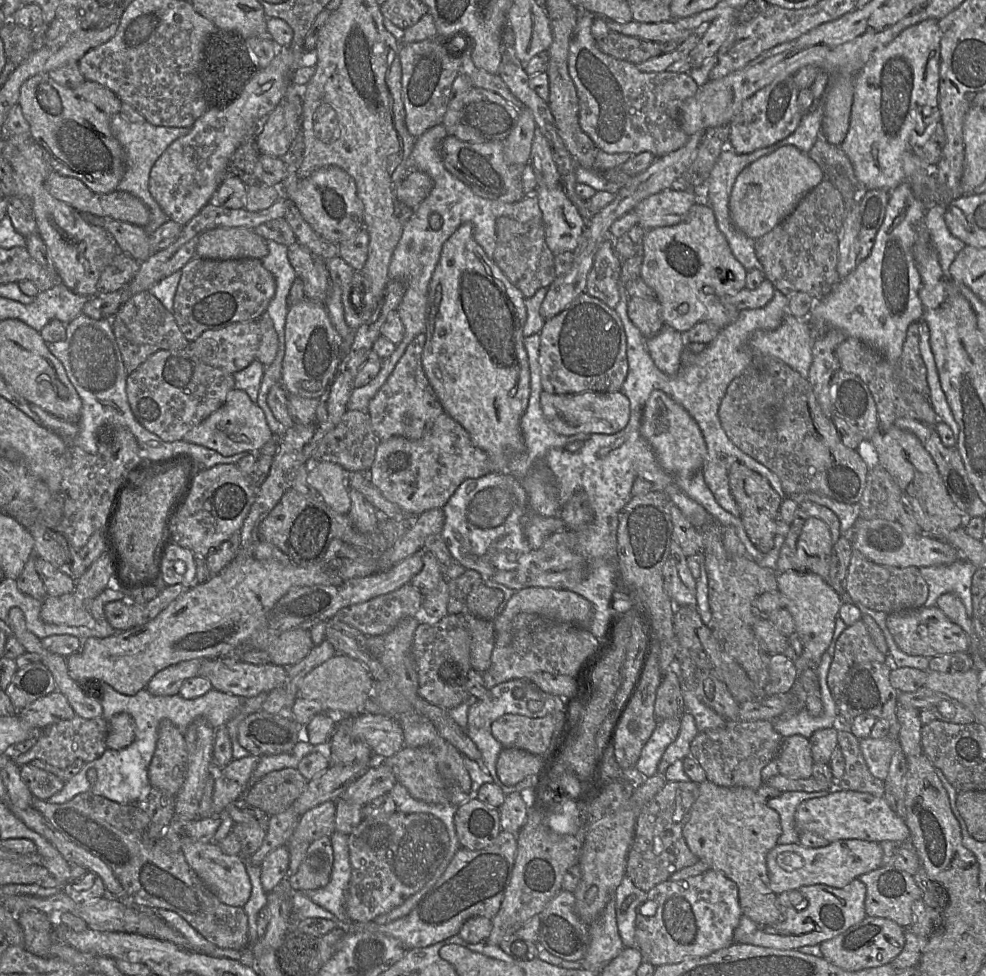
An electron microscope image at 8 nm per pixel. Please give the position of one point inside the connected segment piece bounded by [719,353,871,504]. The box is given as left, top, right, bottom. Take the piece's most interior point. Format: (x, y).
(770, 412)

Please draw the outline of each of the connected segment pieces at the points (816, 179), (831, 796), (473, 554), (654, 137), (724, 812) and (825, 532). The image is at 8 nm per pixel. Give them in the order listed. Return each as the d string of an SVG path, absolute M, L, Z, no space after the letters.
M783 146L745 167L737 176L729 199L733 225L756 240L781 223L804 196L825 179L823 169L794 146Z
M830 789L826 796L804 800L795 812L795 825L798 833L811 832L829 842L858 839L880 843L892 841L905 844L910 840L910 831L904 819L888 805L884 797L869 793Z
M496 472L468 478L442 510L445 521L441 535L453 559L465 569L479 572L483 579L498 571L516 570L518 560L532 550L524 533L529 502L522 479Z
M583 9L577 10L576 26L569 41L568 72L577 90L579 124L584 133L598 149L609 154L650 152L659 158L683 147L689 136L680 127L680 113L685 101L694 96L699 88L693 78L688 72L642 72L631 62L603 53L591 33L595 15Z
M708 780L699 783L699 795L683 827L683 837L699 861L734 881L743 915L758 926L784 920L778 909L777 895L770 888L767 853L777 845L782 833L778 812L746 787L722 787Z
M810 517L804 524L800 535L800 544L808 555L828 556L831 560L833 542L826 523L816 517Z

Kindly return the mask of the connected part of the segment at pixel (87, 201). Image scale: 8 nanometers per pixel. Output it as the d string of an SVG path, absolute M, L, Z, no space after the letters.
M55 171L49 174L44 184L47 191L54 198L68 204L82 214L112 218L143 228L149 223L150 212L148 207L139 198L128 192L114 191L109 194L95 193L80 180L73 177L60 175Z

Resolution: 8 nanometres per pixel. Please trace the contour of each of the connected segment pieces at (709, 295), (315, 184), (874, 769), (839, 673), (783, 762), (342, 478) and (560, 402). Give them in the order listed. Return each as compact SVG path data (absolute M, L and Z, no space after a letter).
M694 204L684 220L677 225L646 230L642 245L644 258L640 277L655 291L662 306L662 318L666 326L686 333L695 324L706 322L722 330L736 320L740 311L732 304L732 298L745 288L747 270L732 254L708 204Z
M289 162L286 163L286 176L280 185L281 192L297 207L299 210L302 218L309 224L309 226L314 230L316 234L318 234L322 239L324 239L327 242L330 242L332 244L339 244L342 241L345 241L349 238L351 238L355 233L357 233L361 228L363 227L363 205L360 199L358 198L356 194L356 184L353 178L351 178L345 171L343 171L341 168L337 166L328 166L320 168L313 173L311 173L307 177L300 177L297 173L299 164L293 164Z
M889 735L880 739L863 738L860 739L860 748L871 774L885 780L895 751L895 740Z
M862 619L847 626L841 633L829 668L827 682L836 703L843 682L854 665L863 662L886 662L889 657L884 655L873 642Z
M801 735L783 738L776 759L779 774L792 779L812 777L813 758L809 739Z
M312 462L308 472L308 483L319 493L334 511L348 514L351 498L348 487L348 471L336 463Z
M542 391L540 405L548 424L564 436L578 433L613 434L626 427L630 418L630 401L621 392L586 391L577 394L555 395Z

